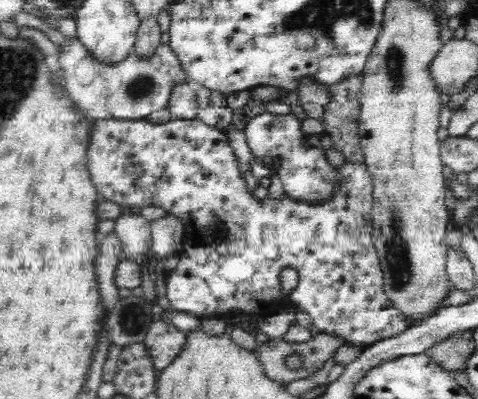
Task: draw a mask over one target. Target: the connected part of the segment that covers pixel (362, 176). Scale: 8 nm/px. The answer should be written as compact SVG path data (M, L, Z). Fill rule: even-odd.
M197 117L193 119L177 118L171 119L165 124L153 124L146 119L139 120L123 120L123 119L91 119L89 146L86 152L87 171L91 179L91 184L97 190L97 194L101 195L105 200L111 201L120 207L145 208L145 206L161 206L167 214L175 215L185 224L185 246L181 251L178 265L171 271L166 273L165 288L166 297L171 308L179 312L192 314L196 318L221 316L229 317L236 310L242 312L242 316L247 314L262 319L270 314L275 314L279 308L288 307L292 310L301 308L313 320L315 328L320 331L340 336L345 343L354 346L370 346L372 343L384 338L391 338L401 334L407 328L407 322L403 319L402 312L395 306L392 306L387 295L384 294L384 274L380 267L379 255L375 249L375 241L372 227L372 205L374 204L373 183L371 173L367 171L365 164L355 164L347 162L338 167L336 178L338 178L339 186L335 194L331 196L327 203L316 206L309 205L305 201L295 201L287 196L283 196L281 200L273 200L266 198L264 201L257 201L255 197L247 192L245 180L241 178L239 171L239 163L237 157L233 153L231 145L225 133L219 131L211 125L201 122ZM290 268L297 271L298 284L288 296L288 300L283 299L282 288L280 286L280 272Z

